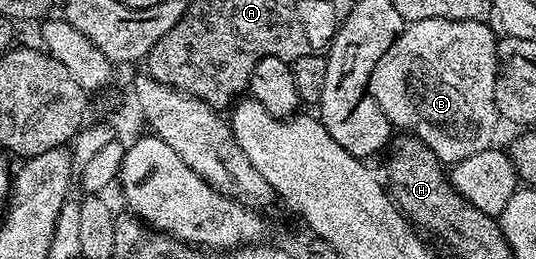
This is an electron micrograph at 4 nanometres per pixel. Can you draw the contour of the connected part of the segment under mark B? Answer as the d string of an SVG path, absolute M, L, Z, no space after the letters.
M477 19L408 22L371 74L370 98L375 98L374 106L383 110L392 128L417 136L447 165L493 143L499 44L487 25Z

